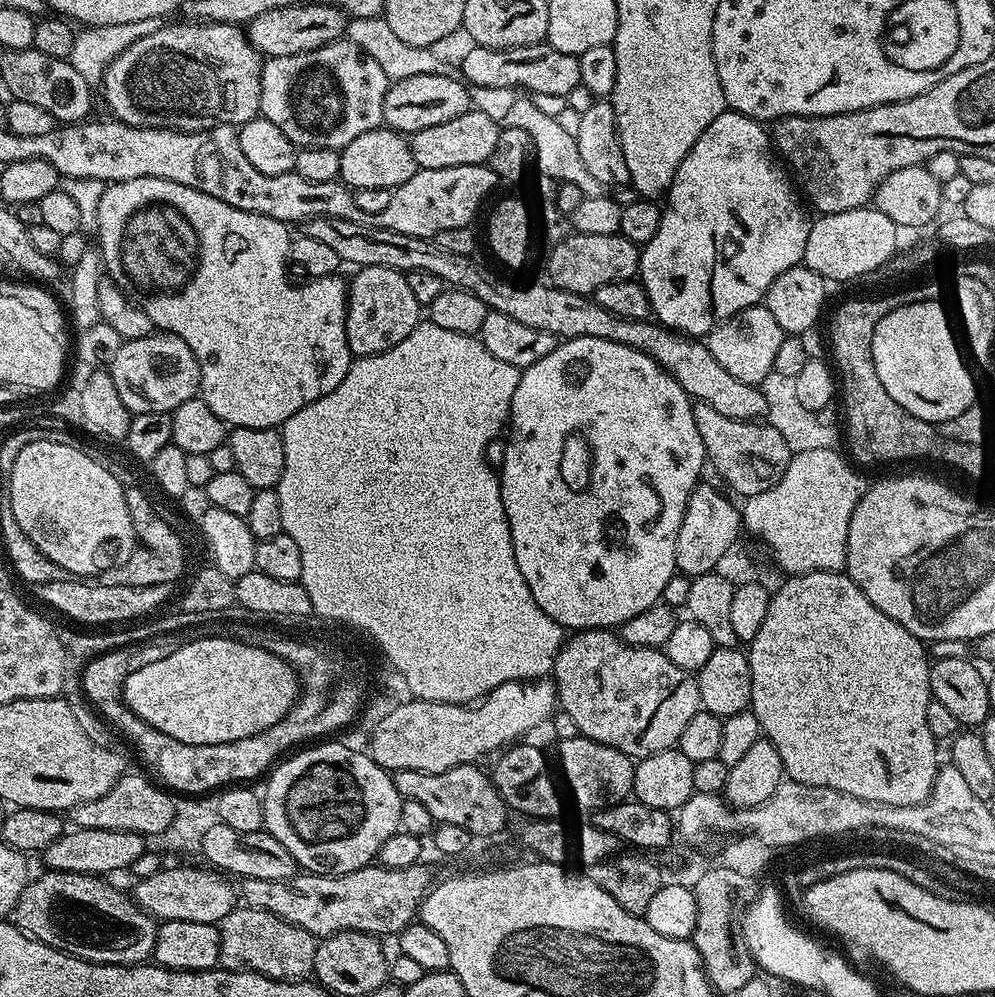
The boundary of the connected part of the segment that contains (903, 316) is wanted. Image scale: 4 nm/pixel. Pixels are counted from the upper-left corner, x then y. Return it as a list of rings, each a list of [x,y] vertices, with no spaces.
[[[909,300],[909,304],[897,303],[884,315],[882,322],[874,326],[874,370],[878,370],[882,386],[886,386],[886,394],[890,394],[902,410],[927,424],[947,426],[951,419],[977,403],[973,365],[962,347],[957,325],[954,320],[952,325],[943,303],[940,300]]]

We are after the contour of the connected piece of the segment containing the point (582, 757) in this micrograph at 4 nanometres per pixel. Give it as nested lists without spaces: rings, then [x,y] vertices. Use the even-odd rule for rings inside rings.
[[[582,735],[575,736],[574,738],[566,738],[565,740],[559,741],[559,743],[557,743],[555,746],[557,747],[556,748],[556,760],[555,760],[555,756],[554,756],[555,767],[558,769],[558,772],[559,772],[559,768],[558,767],[560,767],[560,772],[561,773],[559,772],[559,775],[562,777],[562,780],[563,780],[563,776],[562,775],[564,775],[564,780],[565,780],[565,781],[563,780],[563,783],[566,785],[566,788],[567,788],[567,784],[566,783],[568,783],[568,788],[569,788],[570,791],[572,791],[573,798],[576,799],[577,802],[580,803],[582,807],[588,808],[587,810],[599,810],[599,809],[602,809],[602,808],[609,808],[610,806],[614,806],[615,804],[620,804],[621,802],[623,802],[626,799],[629,799],[629,797],[632,796],[632,770],[633,770],[633,767],[634,767],[633,757],[627,756],[626,754],[622,754],[618,750],[614,750],[613,748],[611,748],[610,746],[606,746],[605,744],[599,744],[598,742],[594,742],[590,738],[586,738],[585,736],[582,736]]]

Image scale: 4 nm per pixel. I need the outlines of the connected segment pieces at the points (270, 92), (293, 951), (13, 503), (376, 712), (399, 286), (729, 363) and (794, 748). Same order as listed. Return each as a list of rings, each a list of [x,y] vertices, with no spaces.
[[[341,38],[318,50],[264,60],[260,115],[265,116],[297,149],[342,150],[358,134],[384,124],[384,99],[390,79],[351,38]]]
[[[236,906],[219,922],[219,967],[230,972],[257,972],[271,980],[307,981],[313,975],[317,937],[261,908]]]
[[[30,442],[18,450],[12,472],[6,476],[8,500],[14,517],[34,546],[57,563],[72,578],[96,578],[99,572],[108,574],[112,567],[122,566],[138,547],[130,510],[124,497],[125,485],[108,468],[103,468],[92,456],[87,456],[75,443]]]
[[[537,678],[527,682],[511,680],[500,684],[490,693],[481,695],[479,700],[471,700],[467,704],[442,703],[437,700],[406,701],[399,708],[388,712],[388,700],[378,700],[372,704],[368,714],[360,712],[352,729],[342,738],[348,750],[368,757],[388,772],[399,770],[420,771],[424,774],[436,774],[446,771],[450,767],[470,764],[484,756],[487,752],[496,754],[505,746],[517,743],[527,732],[535,730],[539,724],[547,725],[558,708],[558,693],[556,685],[551,679]]]
[[[366,266],[357,273],[348,284],[346,342],[356,358],[389,352],[422,323],[422,306],[414,298],[414,290],[410,290],[407,275],[398,269]]]
[[[758,303],[738,310],[738,314],[723,317],[712,331],[707,333],[706,343],[710,354],[714,354],[718,363],[728,373],[734,374],[734,378],[760,386],[767,376],[773,375],[774,357],[778,355],[778,346],[782,346],[785,335],[774,314],[770,314],[770,310],[764,307],[763,303]]]
[[[803,572],[800,576],[789,575],[777,592],[771,593],[769,609],[763,619],[761,629],[747,645],[746,655],[750,662],[752,679],[752,702],[750,710],[758,718],[761,733],[772,743],[774,750],[782,758],[785,777],[806,786],[826,786],[830,790],[866,802],[889,804],[892,807],[916,807],[928,799],[935,784],[938,761],[936,747],[938,741],[926,726],[926,706],[932,700],[930,690],[930,656],[925,645],[910,630],[898,626],[894,618],[882,614],[862,590],[844,572]]]

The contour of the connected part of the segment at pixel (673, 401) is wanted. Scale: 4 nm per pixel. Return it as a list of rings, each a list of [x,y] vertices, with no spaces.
[[[574,338],[573,340],[564,340],[563,342],[557,343],[556,348],[550,354],[546,354],[546,358],[534,362],[529,368],[525,368],[521,371],[520,381],[512,395],[510,431],[506,436],[505,460],[504,464],[498,468],[500,497],[502,498],[502,506],[506,510],[506,518],[510,526],[510,538],[514,546],[514,558],[518,562],[518,570],[522,570],[522,578],[526,578],[526,586],[530,586],[530,594],[534,594],[534,602],[538,602],[538,606],[541,610],[550,618],[554,618],[554,622],[558,622],[561,628],[565,630],[583,630],[585,628],[615,629],[630,618],[634,618],[634,614],[642,614],[642,610],[646,610],[650,605],[657,603],[657,601],[661,599],[667,582],[678,572],[676,567],[678,526],[682,526],[682,514],[686,514],[686,506],[688,505],[690,494],[696,489],[697,484],[701,483],[702,476],[700,476],[700,471],[706,468],[706,457],[704,447],[702,446],[702,438],[698,434],[698,426],[694,426],[692,406],[693,401],[682,390],[682,386],[678,386],[676,379],[673,378],[664,367],[657,364],[655,360],[651,360],[645,352],[639,352],[625,344],[610,342],[602,338]]]

